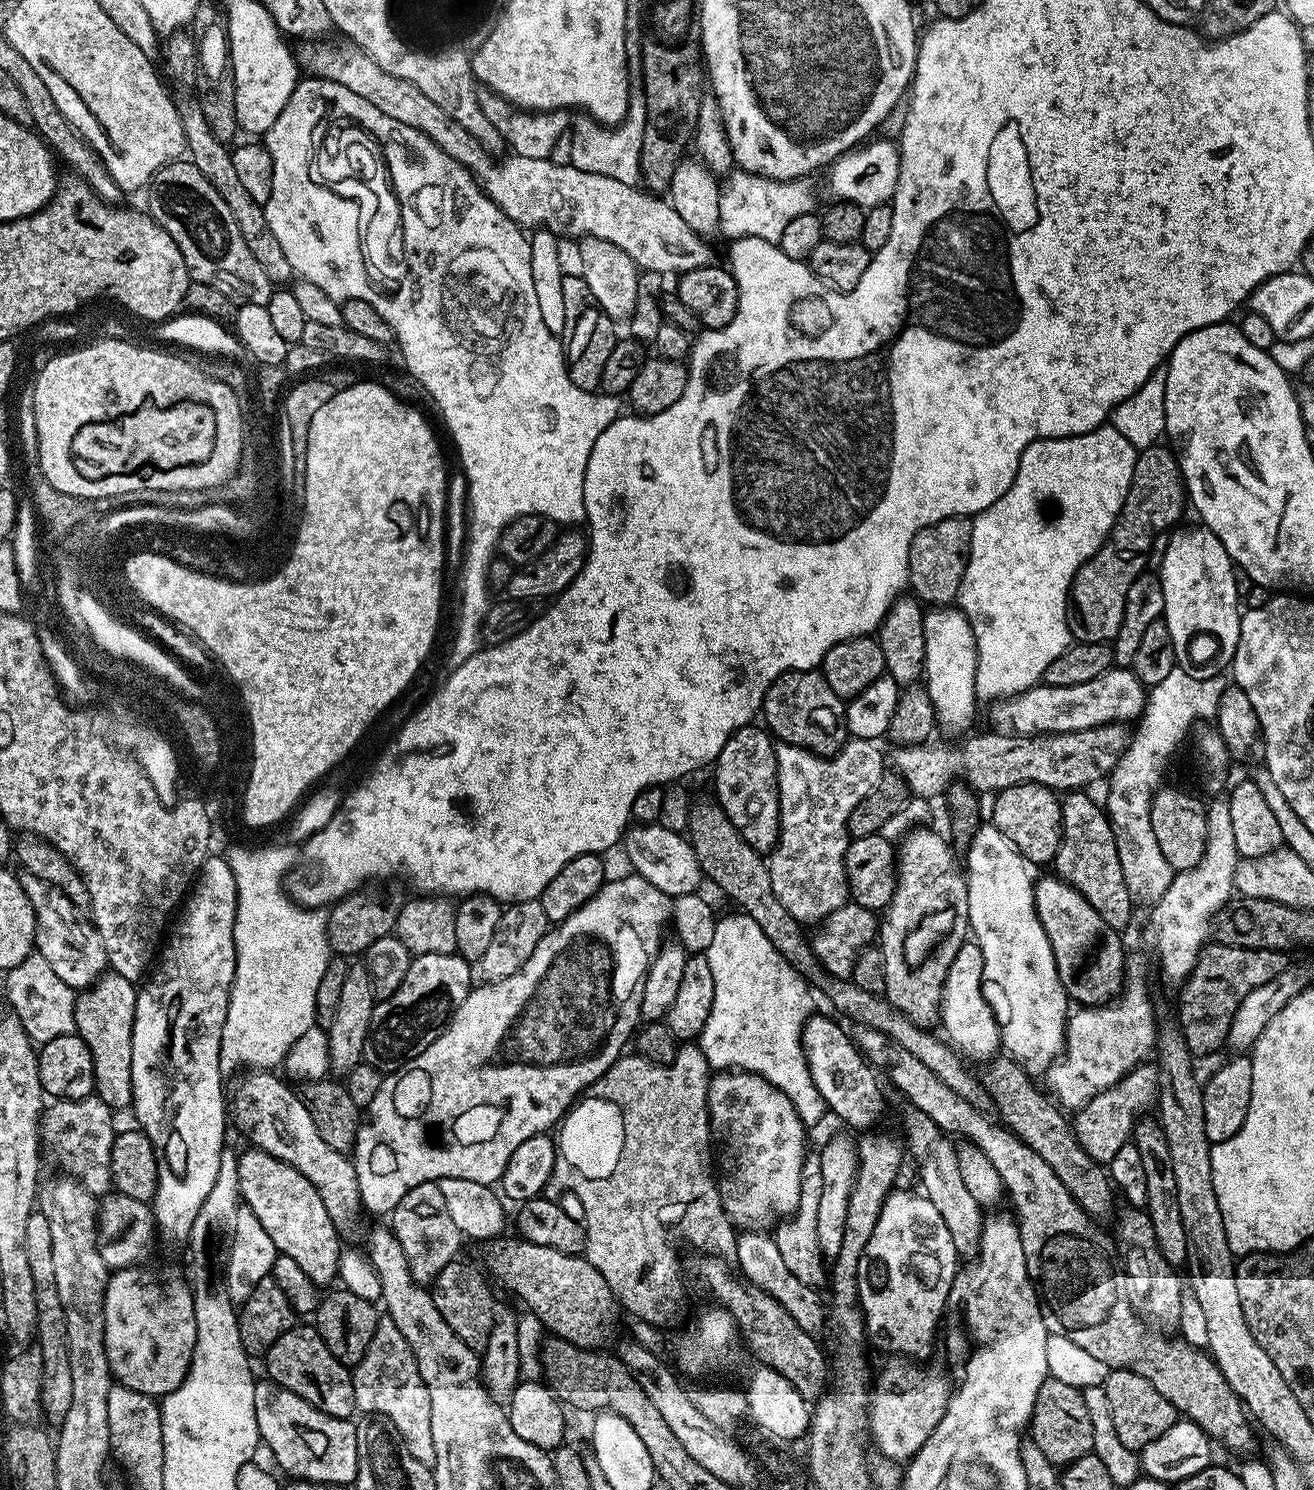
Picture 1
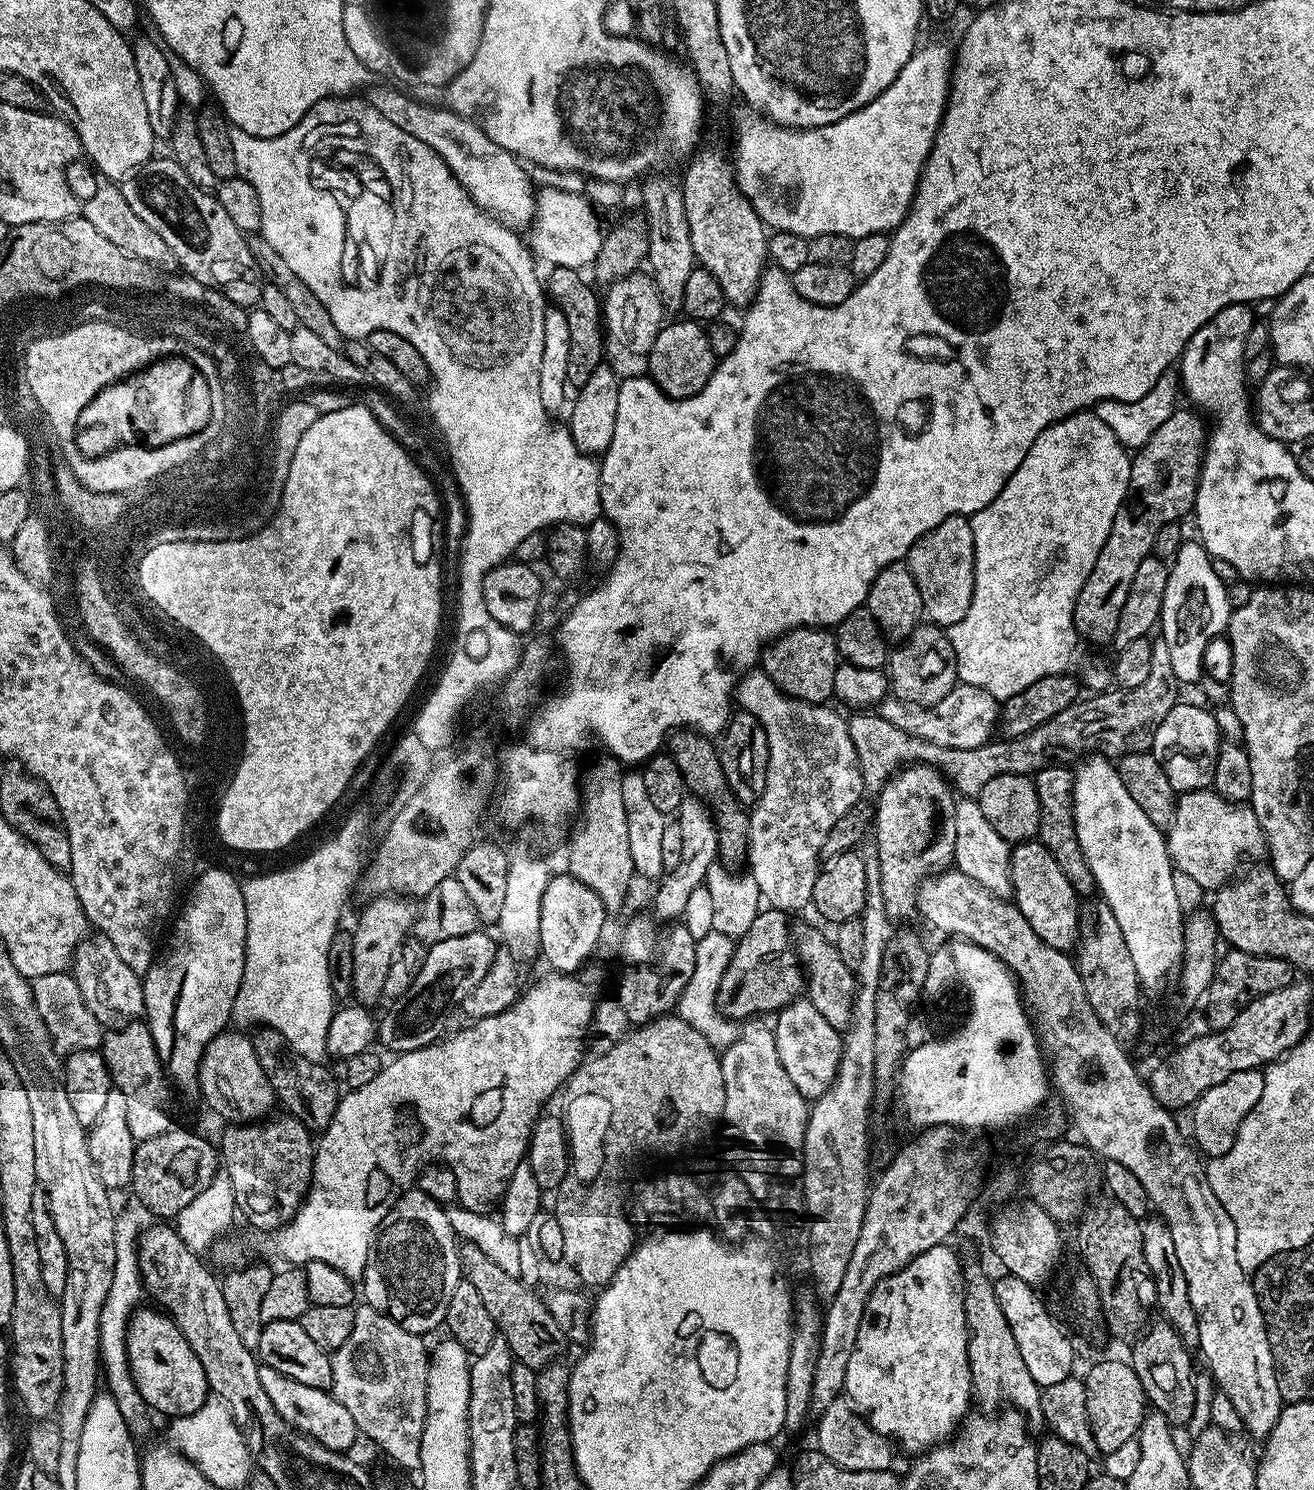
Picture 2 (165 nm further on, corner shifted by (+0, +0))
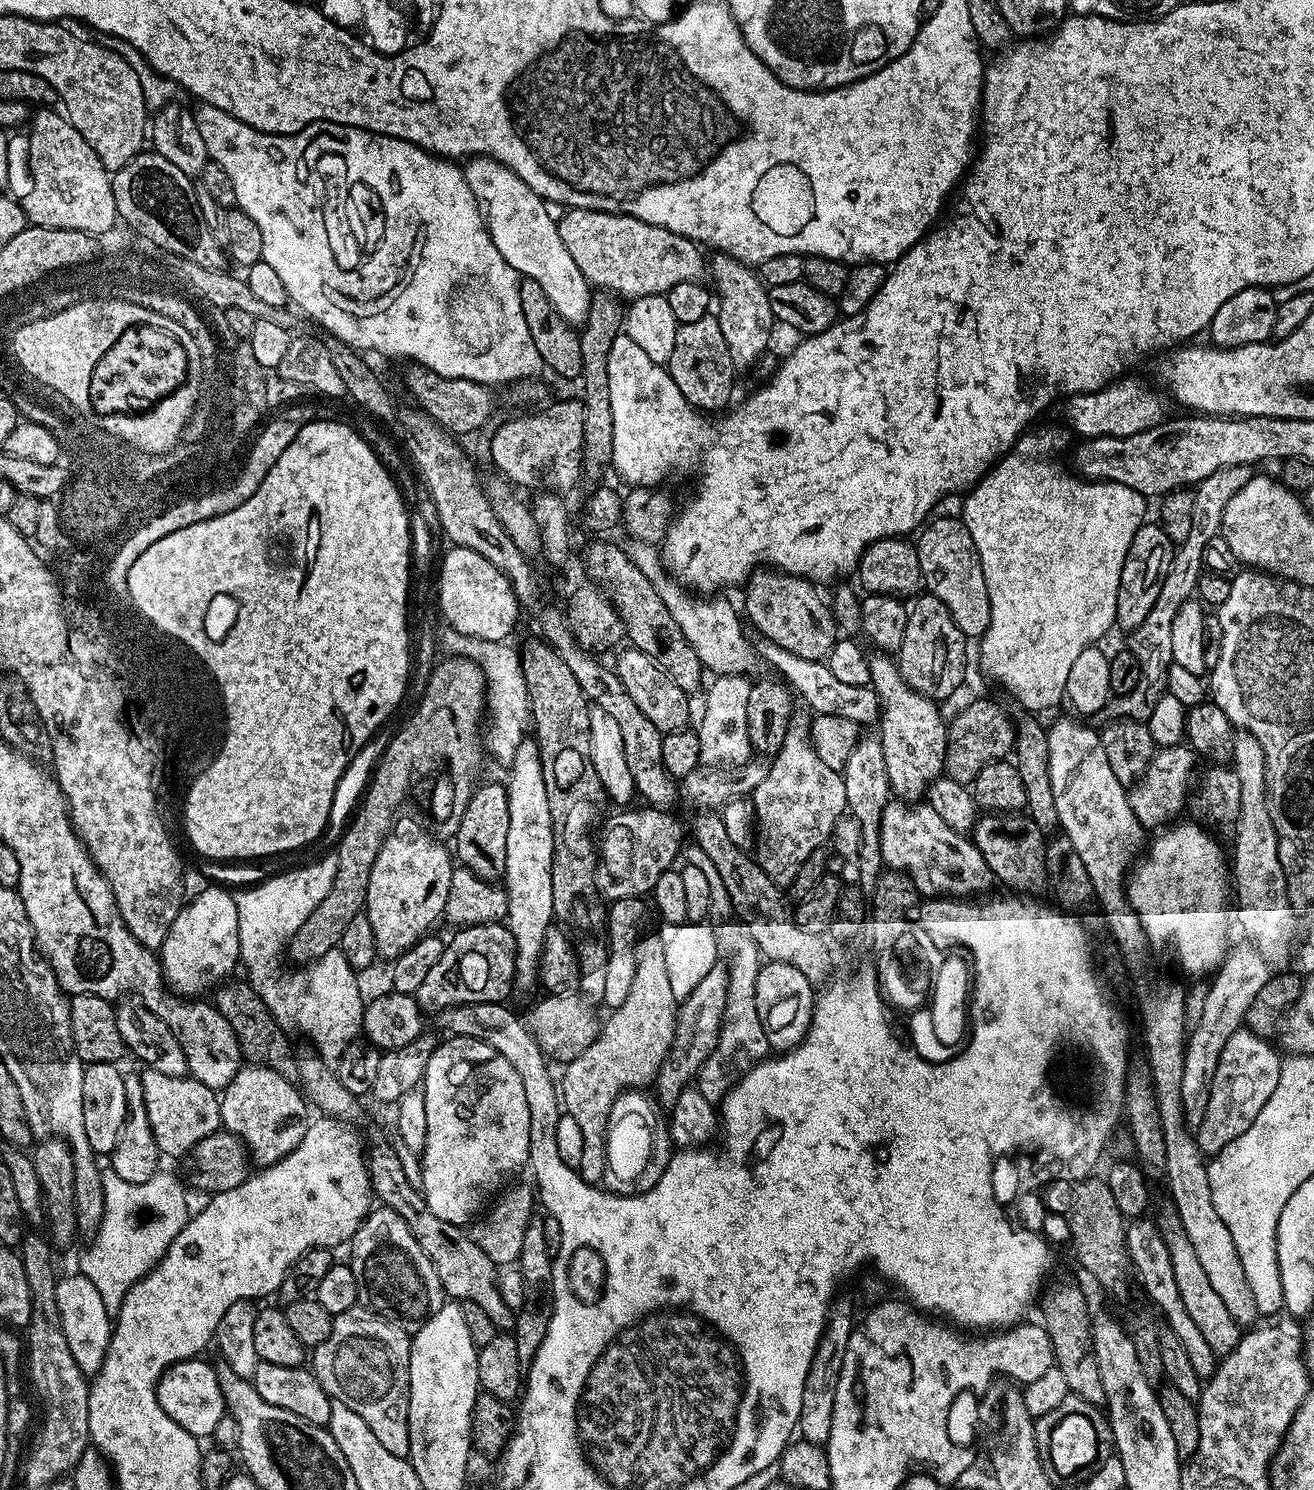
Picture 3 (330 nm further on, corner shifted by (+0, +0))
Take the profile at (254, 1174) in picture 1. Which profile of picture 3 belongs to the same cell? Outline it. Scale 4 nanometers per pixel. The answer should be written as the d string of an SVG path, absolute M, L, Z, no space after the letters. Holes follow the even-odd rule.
M249 1063L241 1067L240 1072L222 1089L220 1096L220 1122L225 1132L233 1132L245 1146L251 1163L256 1166L277 1164L286 1158L306 1138L306 1130L310 1123L310 1105L301 1089L289 1077L278 1074L272 1068Z

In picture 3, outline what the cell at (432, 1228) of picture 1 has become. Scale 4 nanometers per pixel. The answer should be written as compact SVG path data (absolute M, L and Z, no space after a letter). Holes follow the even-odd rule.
M383 1206L369 1211L350 1241L350 1263L358 1282L359 1303L405 1326L419 1326L429 1320L444 1303L444 1287L434 1270L434 1262L422 1250L418 1238L394 1210Z

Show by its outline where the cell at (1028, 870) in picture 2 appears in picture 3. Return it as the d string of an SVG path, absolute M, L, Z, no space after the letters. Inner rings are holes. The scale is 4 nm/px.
M1002 812L984 814L976 821L976 827L970 833L976 848L986 858L993 877L1005 884L1005 889L1016 894L1036 894L1046 884L1044 875L1045 833L1027 814Z

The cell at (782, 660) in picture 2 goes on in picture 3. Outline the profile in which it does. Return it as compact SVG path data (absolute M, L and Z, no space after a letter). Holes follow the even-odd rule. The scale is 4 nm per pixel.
M757 570L748 577L746 587L743 615L746 620L748 615L763 639L772 640L798 658L827 661L838 639L838 625L829 601L820 597L821 589L813 581L779 570Z

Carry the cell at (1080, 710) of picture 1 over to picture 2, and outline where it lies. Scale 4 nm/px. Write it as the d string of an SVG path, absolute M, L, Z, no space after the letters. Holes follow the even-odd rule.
M957 683L954 690L942 701L930 707L918 707L904 703L896 697L887 697L878 706L878 715L891 722L900 730L924 738L938 746L947 746L955 750L974 750L993 739L998 728L1001 705L995 696L978 686Z

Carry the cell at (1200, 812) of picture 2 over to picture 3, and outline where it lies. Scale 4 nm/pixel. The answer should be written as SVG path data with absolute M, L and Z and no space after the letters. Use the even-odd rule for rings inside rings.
M1181 742L1170 748L1157 747L1156 753L1148 759L1144 773L1136 777L1134 783L1127 789L1128 801L1141 826L1148 830L1159 829L1176 818L1171 816L1178 815L1186 808L1190 800L1190 789L1194 784L1192 767L1196 763L1198 757L1187 743Z

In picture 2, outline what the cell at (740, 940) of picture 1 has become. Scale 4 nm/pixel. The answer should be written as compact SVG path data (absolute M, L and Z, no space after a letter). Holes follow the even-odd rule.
M714 931L707 932L701 940L697 940L694 974L690 974L690 980L686 982L686 990L682 990L678 1005L679 1016L690 1026L694 1026L694 1030L698 1030L698 1034L702 1034L702 1038L706 1038L706 1042L710 1042L717 1050L723 1050L733 1044L738 1031L737 1021L723 1016L716 1005L718 986L732 957L733 947L732 938Z

